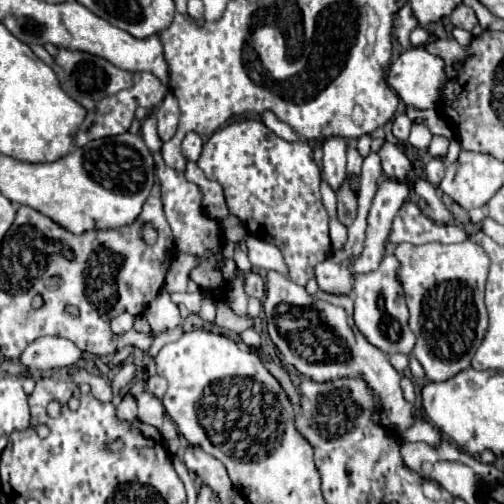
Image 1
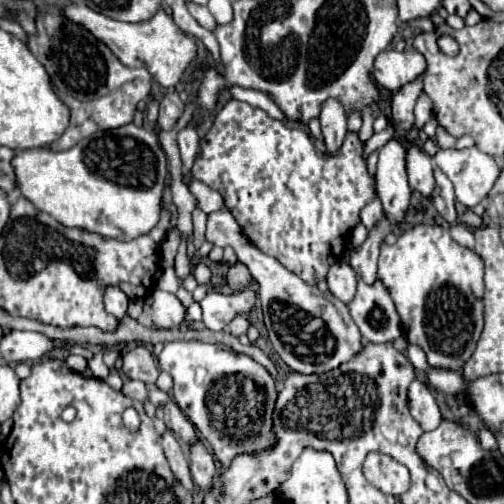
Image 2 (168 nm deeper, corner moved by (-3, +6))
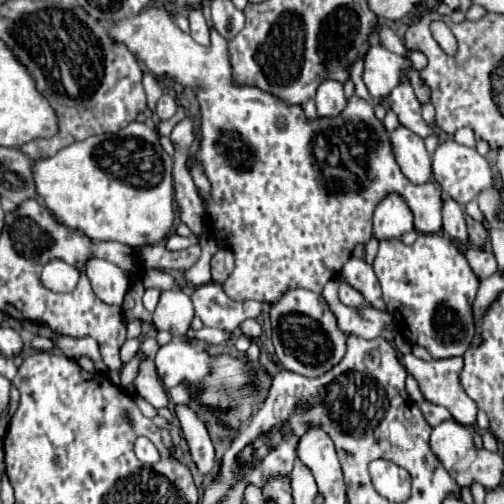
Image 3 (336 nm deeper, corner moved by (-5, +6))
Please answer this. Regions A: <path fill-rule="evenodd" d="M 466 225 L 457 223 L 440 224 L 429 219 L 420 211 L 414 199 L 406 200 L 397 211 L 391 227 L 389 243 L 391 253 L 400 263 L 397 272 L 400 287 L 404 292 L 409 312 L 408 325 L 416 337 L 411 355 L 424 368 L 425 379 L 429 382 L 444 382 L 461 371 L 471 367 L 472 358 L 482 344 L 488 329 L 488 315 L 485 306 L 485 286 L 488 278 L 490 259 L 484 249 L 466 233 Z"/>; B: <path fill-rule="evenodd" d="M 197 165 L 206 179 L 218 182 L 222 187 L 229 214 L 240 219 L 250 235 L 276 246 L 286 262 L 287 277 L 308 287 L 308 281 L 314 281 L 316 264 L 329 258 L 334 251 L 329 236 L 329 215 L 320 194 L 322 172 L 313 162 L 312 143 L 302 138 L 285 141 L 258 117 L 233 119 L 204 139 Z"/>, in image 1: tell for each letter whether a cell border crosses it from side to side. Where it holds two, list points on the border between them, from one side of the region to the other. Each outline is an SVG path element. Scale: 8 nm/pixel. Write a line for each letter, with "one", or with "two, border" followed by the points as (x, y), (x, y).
A: two, border (469, 238), (454, 243), (431, 241), (414, 244), (404, 241), (392, 247)
B: one

